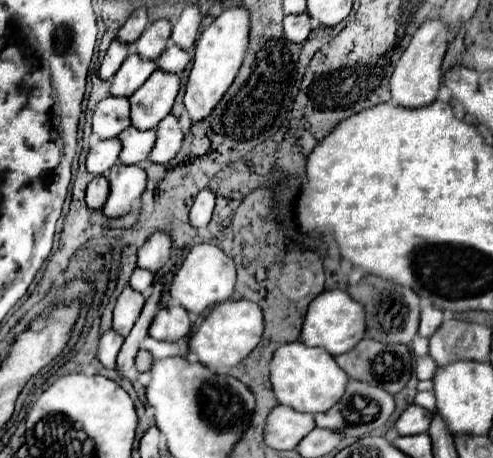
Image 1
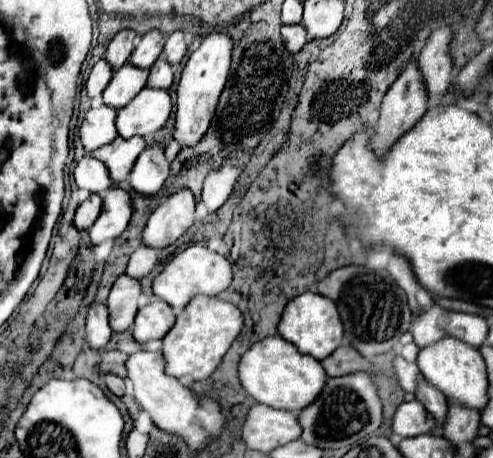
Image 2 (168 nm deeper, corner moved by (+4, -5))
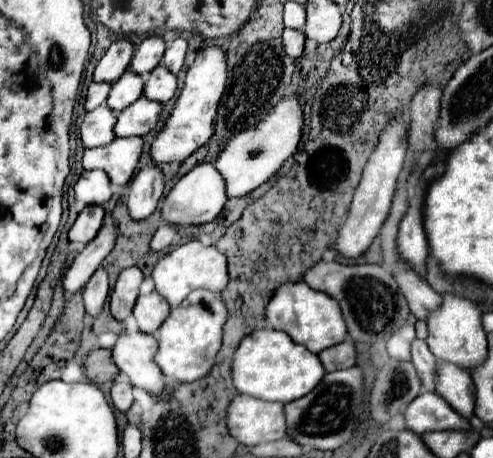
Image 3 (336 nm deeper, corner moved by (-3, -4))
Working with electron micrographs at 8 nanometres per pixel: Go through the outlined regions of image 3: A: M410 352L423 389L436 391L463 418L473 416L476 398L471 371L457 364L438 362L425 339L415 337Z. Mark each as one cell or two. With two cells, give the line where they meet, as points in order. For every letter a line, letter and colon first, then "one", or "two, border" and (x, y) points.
A: two, border (438, 362), (437, 374), (434, 377), (435, 390)

